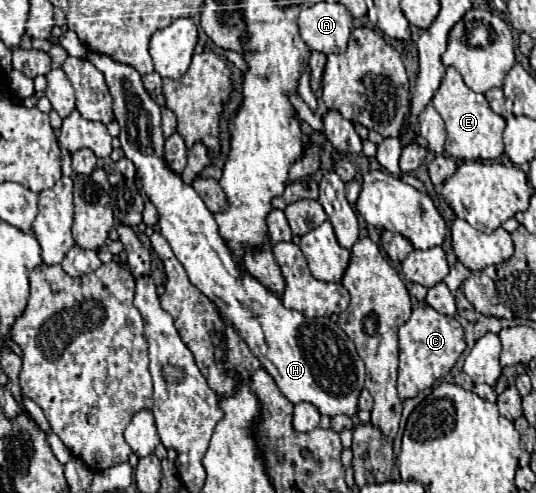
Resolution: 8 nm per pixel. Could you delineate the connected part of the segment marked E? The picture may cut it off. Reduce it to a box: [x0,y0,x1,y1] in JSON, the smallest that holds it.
[431,67,505,159]

